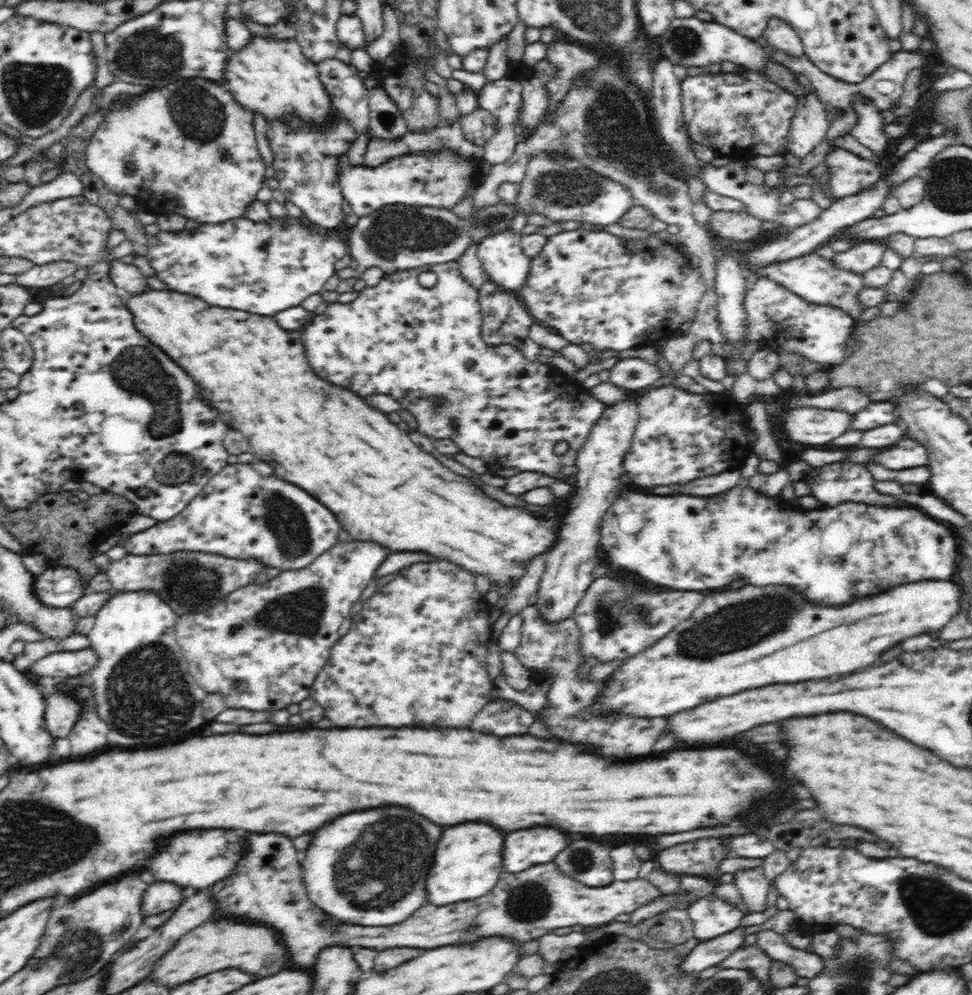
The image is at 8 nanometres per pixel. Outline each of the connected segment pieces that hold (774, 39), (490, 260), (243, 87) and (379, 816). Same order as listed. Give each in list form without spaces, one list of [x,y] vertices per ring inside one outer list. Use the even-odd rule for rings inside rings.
[[[770,18],[764,31],[769,44],[777,50],[782,50],[791,56],[802,57],[805,55],[804,46],[799,34],[790,24],[780,18]]]
[[[508,228],[484,237],[478,244],[478,259],[489,280],[519,296],[531,263],[523,253],[520,233]]]
[[[252,35],[252,40],[240,52],[230,51],[230,58],[226,61],[224,70],[224,88],[233,94],[238,103],[252,111],[252,114],[260,113],[267,121],[287,121],[294,115],[300,115],[308,127],[325,127],[327,120],[336,110],[331,106],[328,93],[320,81],[318,66],[319,64],[313,63],[303,54],[300,44],[295,39],[277,40]]]
[[[384,806],[338,816],[320,828],[310,848],[302,852],[302,878],[310,901],[329,918],[341,923],[400,924],[426,903],[424,886],[442,830],[442,826],[402,806]],[[370,880],[374,880],[374,888],[356,888],[360,884],[372,884]]]

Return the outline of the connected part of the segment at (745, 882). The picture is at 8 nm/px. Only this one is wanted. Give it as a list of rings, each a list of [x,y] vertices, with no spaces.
[[[762,866],[734,872],[733,882],[748,913],[766,910],[771,880],[764,876]]]

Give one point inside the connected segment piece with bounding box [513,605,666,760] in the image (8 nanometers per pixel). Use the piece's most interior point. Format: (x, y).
(553, 649)

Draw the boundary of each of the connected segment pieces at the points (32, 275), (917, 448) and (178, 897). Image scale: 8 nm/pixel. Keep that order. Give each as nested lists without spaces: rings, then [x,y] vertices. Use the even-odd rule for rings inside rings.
[[[66,261],[34,265],[28,271],[16,275],[15,283],[25,287],[44,288],[64,280],[66,276],[73,275],[78,268],[76,263]]]
[[[902,438],[898,443],[877,452],[868,463],[880,463],[890,470],[928,465],[928,451],[920,442]]]
[[[156,882],[144,890],[142,918],[178,908],[190,890],[172,882]]]

